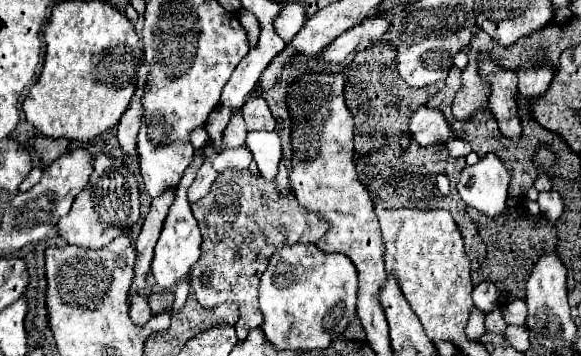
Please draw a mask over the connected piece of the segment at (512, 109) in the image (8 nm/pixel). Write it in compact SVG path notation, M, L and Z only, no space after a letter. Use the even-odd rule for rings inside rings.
M485 55L479 57L481 73L491 83L491 95L489 95L489 109L495 115L499 129L505 137L515 139L519 143L519 135L523 131L521 127L521 115L517 105L517 73L499 69L491 59Z

